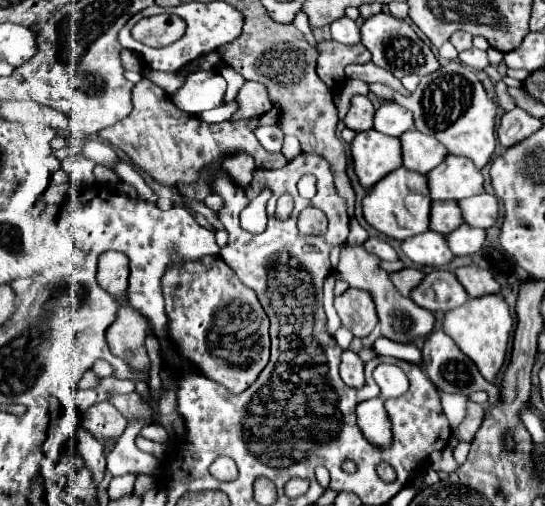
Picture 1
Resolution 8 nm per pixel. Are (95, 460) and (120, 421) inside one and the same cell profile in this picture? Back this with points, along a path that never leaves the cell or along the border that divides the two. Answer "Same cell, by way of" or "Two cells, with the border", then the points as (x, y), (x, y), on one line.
Two cells, with the border (81, 424), (85, 428), (85, 431), (88, 431), (89, 433), (91, 433), (91, 435), (94, 435), (94, 438), (97, 438), (102, 444), (105, 445)

